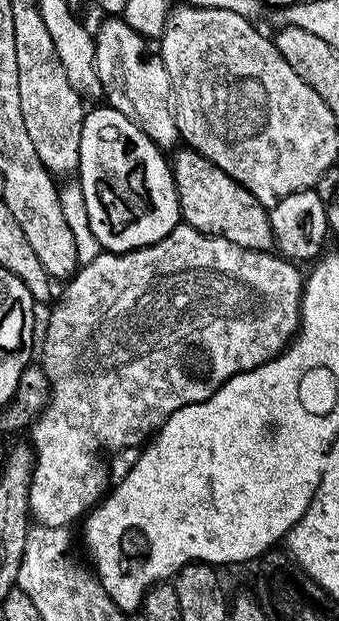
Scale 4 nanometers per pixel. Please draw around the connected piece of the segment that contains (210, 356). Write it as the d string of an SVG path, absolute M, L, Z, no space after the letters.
M182 222L176 224L175 229L161 242L138 248L136 252L118 253L103 250L97 258L93 258L93 262L82 265L75 275L66 281L67 289L64 290L63 297L54 301L50 309L51 317L47 320L47 337L44 340L42 337L41 340L41 365L51 383L51 396L43 412L36 416L29 428L29 443L35 449L35 469L29 486L31 516L38 523L54 528L74 525L74 520L86 517L104 495L105 460L104 457L103 460L99 457L102 448L114 450L142 445L148 437L158 432L177 410L187 404L205 402L222 384L229 382L229 378L267 364L274 356L278 356L295 339L299 330L299 307L305 276L295 268L298 267L292 261L284 260L278 254L245 250L220 236L206 236L204 232Z

